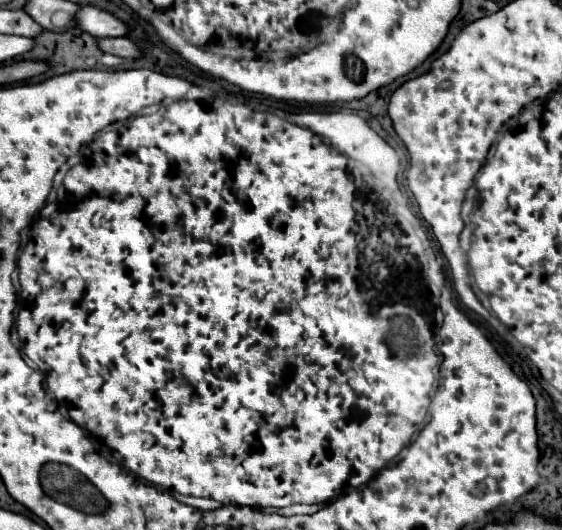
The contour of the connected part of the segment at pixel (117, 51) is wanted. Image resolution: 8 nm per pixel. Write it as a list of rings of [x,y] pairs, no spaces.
[[[106,37],[98,41],[100,49],[104,53],[112,53],[118,57],[126,57],[126,59],[140,59],[142,57],[142,49],[130,41],[128,37]]]

